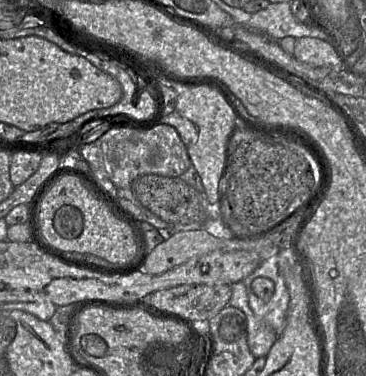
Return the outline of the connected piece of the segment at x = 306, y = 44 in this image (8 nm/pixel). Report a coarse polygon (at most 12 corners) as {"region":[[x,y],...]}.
{"region":[[316,37],[296,39],[294,56],[314,67],[341,71],[334,47]]}

